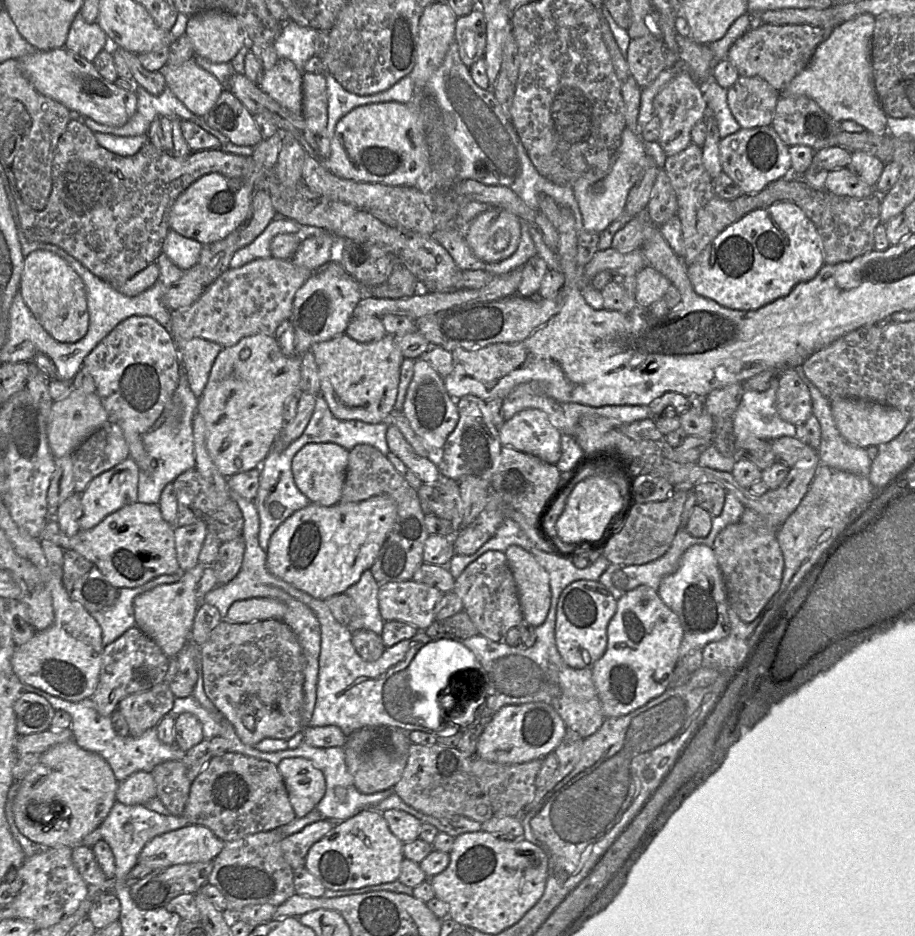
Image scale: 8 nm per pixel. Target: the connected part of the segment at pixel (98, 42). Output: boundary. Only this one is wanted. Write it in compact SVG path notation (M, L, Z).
M78 12L69 28L64 47L93 62L103 49L108 49L108 45L108 37L99 24L87 23Z

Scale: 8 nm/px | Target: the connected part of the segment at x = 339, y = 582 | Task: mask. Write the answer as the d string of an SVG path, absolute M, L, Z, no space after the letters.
M374 496L367 500L357 503L343 503L339 502L334 506L322 506L319 504L311 503L307 507L296 511L289 518L287 518L272 534L268 550L267 550L267 568L272 575L275 577L293 585L297 589L304 591L310 596L325 600L333 595L344 593L350 586L358 582L362 573L372 567L376 560L380 549L385 542L389 532L391 531L397 517L397 504L389 496Z

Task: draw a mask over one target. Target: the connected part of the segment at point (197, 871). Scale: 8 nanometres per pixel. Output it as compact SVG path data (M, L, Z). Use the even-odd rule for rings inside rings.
M213 861L178 864L152 871L130 887L135 904L143 910L166 907L181 894L196 894L208 883Z

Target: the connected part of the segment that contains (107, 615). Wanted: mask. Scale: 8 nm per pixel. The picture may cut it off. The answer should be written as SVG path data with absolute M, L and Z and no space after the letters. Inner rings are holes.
M180 573L160 575L147 583L134 588L121 588L115 603L104 610L91 613L102 629L102 642L107 646L124 632L136 625L133 601L138 595L159 585L175 583Z

